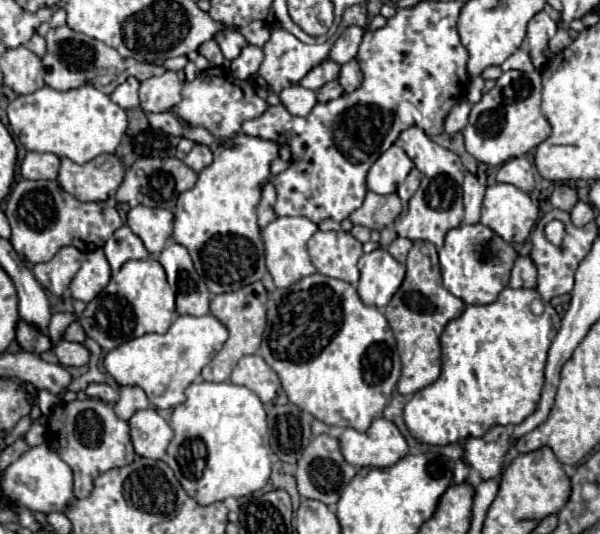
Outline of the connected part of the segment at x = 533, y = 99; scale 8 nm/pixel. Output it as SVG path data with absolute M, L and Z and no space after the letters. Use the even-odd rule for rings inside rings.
M504 72L492 90L488 90L478 104L472 106L468 126L462 132L466 150L480 162L502 166L510 158L532 152L550 136L550 124L540 112L542 102L542 76L540 72Z

